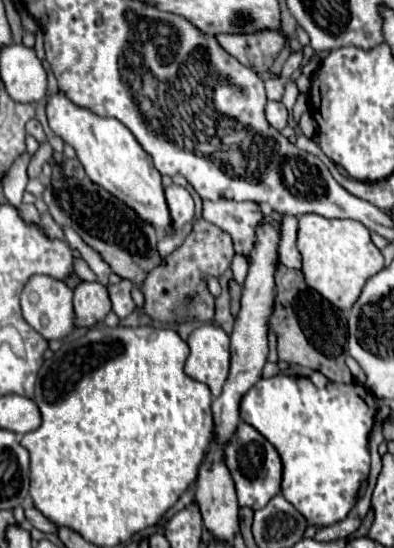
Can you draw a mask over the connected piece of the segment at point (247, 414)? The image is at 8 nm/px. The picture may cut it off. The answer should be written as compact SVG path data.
M275 375L271 379L259 379L247 393L245 397L241 399L241 419L247 421L249 425L257 427L257 431L279 451L281 455L281 461L283 461L283 479L281 479L281 493L283 497L305 517L307 525L315 525L315 527L327 527L327 525L333 525L341 519L347 517L347 513L351 511L351 507L355 505L357 501L357 491L359 491L359 485L369 477L369 451L367 451L367 441L369 441L369 431L375 423L375 413L377 413L377 405L375 405L375 399L361 387L361 385L355 385L355 383L349 383L349 385L343 385L343 383L329 383L327 387L323 389L317 389L309 377L287 377L287 375Z

